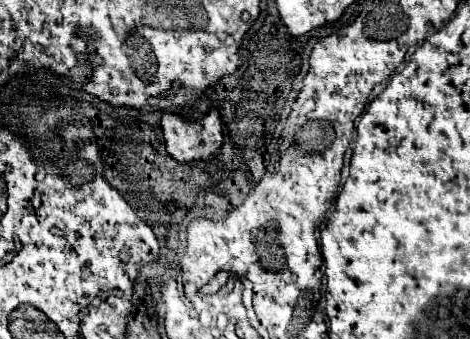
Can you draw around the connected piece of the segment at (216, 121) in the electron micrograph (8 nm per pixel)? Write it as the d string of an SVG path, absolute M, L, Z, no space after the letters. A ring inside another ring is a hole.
M210 110L204 118L188 124L182 116L164 112L162 130L166 138L166 150L180 164L194 164L212 160L222 146L222 130L218 110Z

